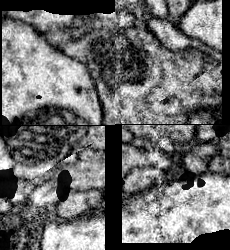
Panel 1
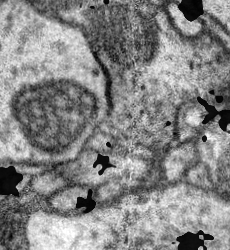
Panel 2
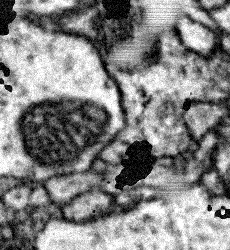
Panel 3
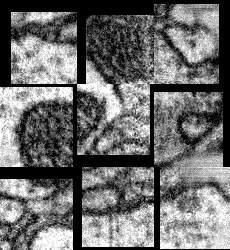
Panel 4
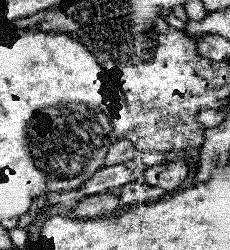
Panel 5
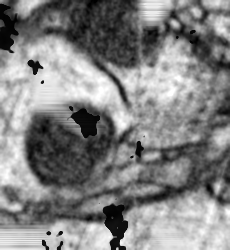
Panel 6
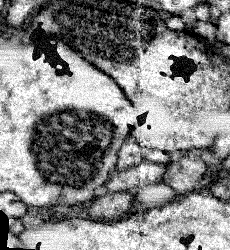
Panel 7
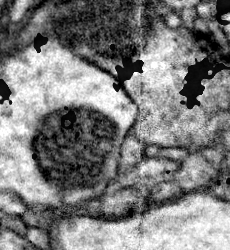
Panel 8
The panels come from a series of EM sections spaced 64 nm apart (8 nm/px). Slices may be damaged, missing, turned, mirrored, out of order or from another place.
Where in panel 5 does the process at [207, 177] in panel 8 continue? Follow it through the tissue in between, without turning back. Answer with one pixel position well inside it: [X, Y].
[170, 176]

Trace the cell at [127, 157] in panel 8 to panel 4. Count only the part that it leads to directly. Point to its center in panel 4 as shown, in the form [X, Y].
[112, 138]

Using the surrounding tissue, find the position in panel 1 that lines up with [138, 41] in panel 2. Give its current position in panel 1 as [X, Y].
[124, 61]

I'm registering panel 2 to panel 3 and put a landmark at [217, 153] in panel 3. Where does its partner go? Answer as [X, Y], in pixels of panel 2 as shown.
[205, 148]

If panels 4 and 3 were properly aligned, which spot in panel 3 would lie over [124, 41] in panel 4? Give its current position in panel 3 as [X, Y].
[120, 25]

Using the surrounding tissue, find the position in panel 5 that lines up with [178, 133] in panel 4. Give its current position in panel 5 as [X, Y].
[185, 126]

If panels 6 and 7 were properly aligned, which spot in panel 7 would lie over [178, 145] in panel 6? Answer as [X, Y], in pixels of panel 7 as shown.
[181, 147]

